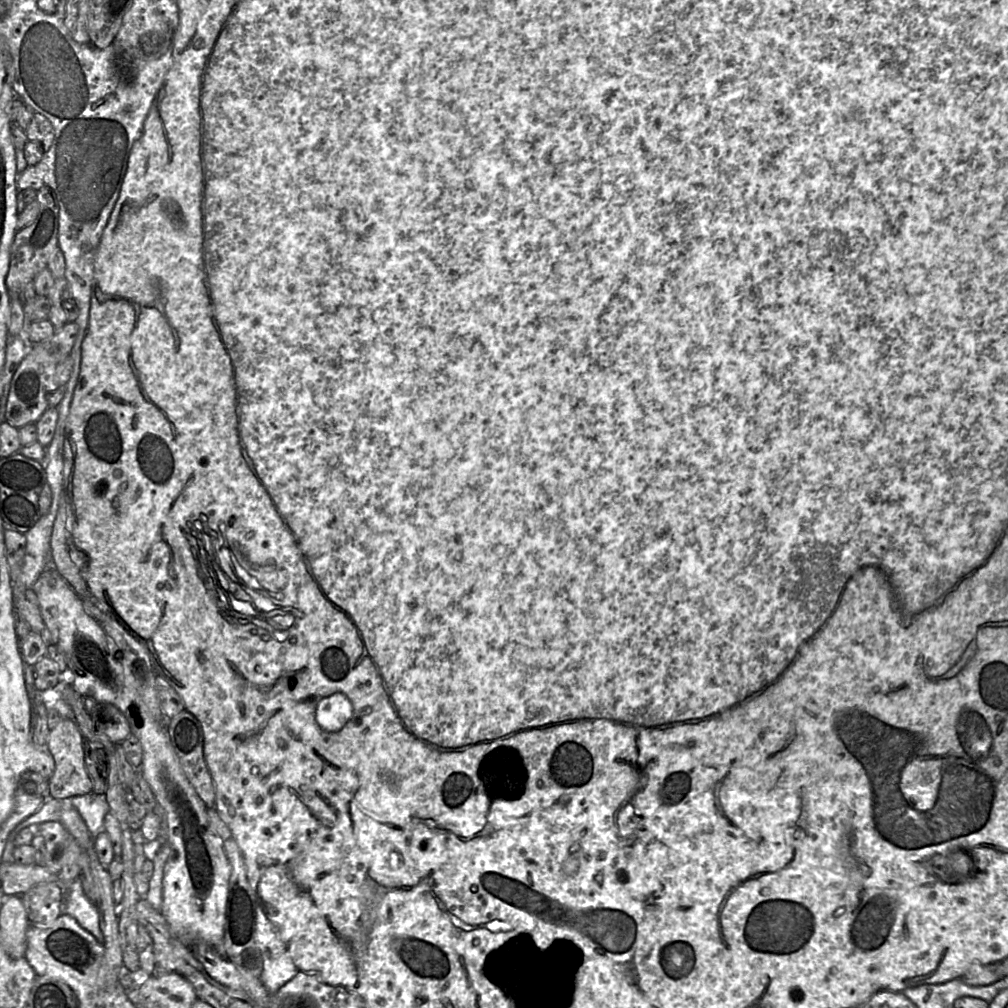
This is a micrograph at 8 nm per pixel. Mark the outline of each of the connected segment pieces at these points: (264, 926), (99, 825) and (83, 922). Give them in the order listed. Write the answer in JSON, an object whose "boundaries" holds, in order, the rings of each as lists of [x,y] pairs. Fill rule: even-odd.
{"boundaries":[[[[256,898],[255,942],[263,959],[260,979],[268,992],[276,993],[299,971],[287,946]]],[[[93,792],[71,798],[71,804],[84,820],[93,838],[104,832],[104,819],[110,812],[105,795]]],[[[80,878],[74,880],[66,895],[63,891],[62,914],[70,915],[83,929],[91,933],[99,943],[104,942],[98,907],[84,893]]]]}

